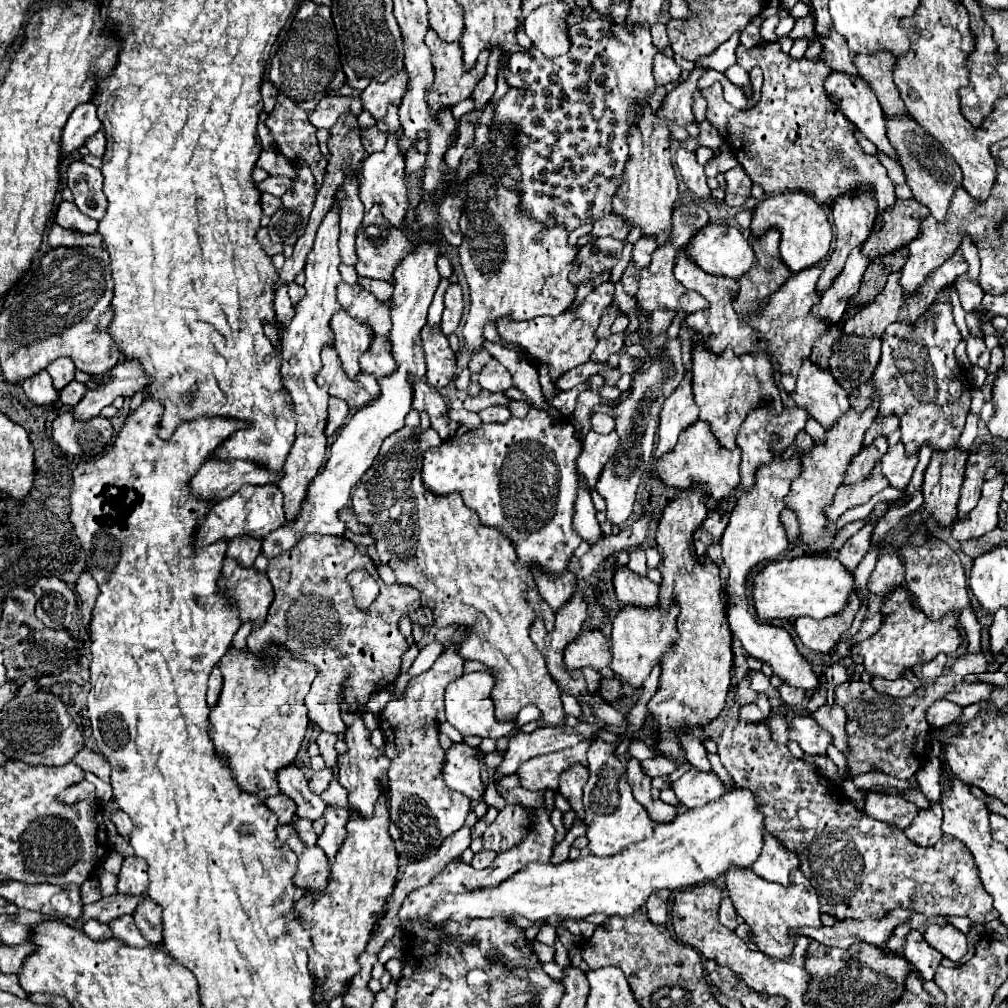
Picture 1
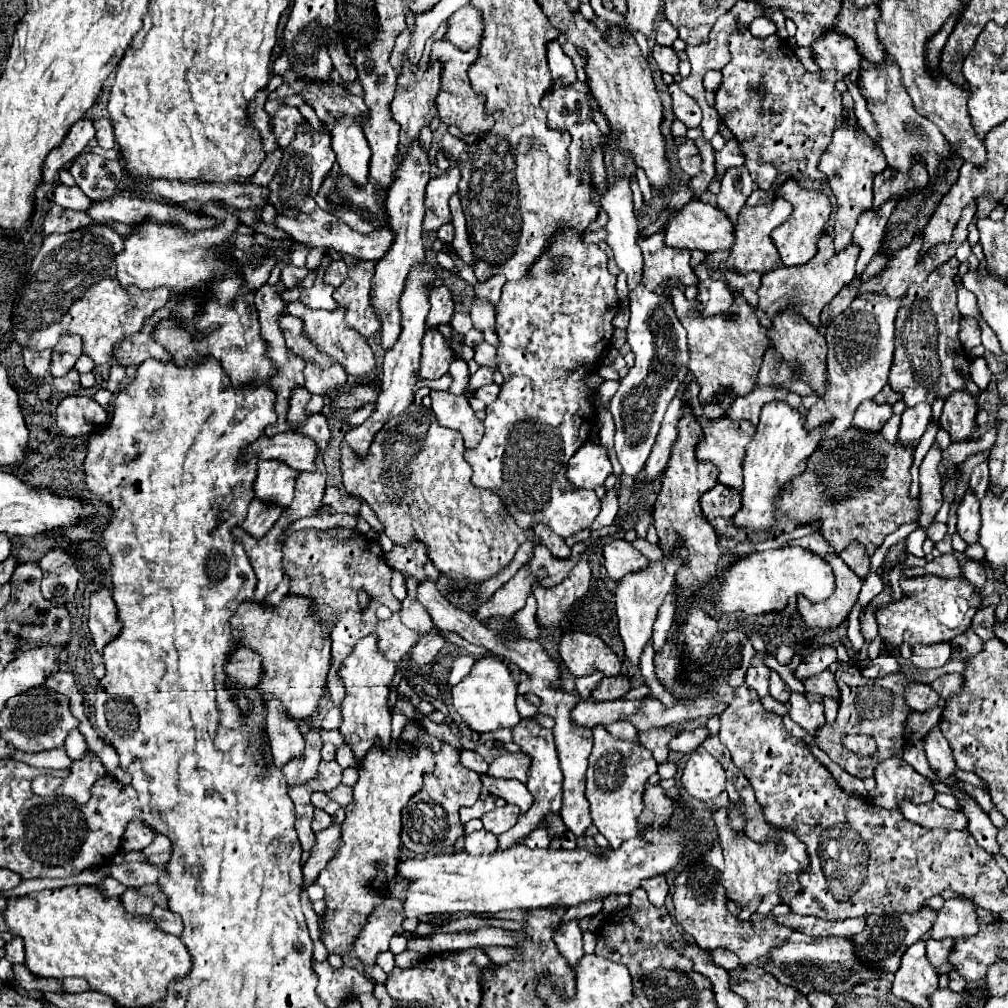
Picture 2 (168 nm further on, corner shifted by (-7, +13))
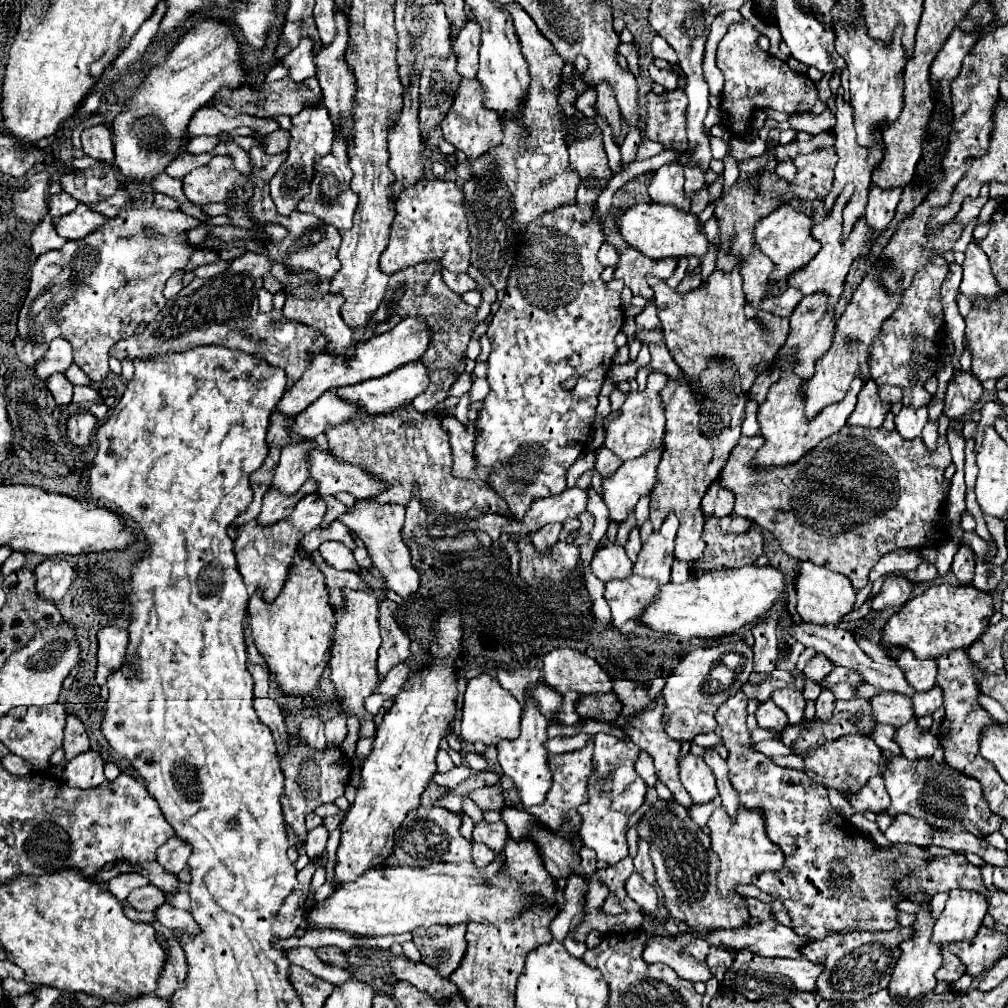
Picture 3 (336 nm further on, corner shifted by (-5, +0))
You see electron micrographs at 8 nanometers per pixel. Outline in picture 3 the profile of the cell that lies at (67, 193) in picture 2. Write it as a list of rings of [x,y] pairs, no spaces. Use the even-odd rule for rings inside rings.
[[[61,192],[61,194],[55,194],[49,198],[49,214],[53,218],[59,218],[59,216],[65,216],[69,212],[73,212],[77,208],[77,200],[73,196],[69,196],[67,192]]]

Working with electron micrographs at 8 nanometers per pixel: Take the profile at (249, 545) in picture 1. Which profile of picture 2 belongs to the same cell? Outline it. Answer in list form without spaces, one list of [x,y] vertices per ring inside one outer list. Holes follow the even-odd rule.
[[[261,503],[261,507],[249,507],[247,519],[243,521],[243,529],[253,535],[253,537],[263,537],[279,519],[281,515],[281,507],[265,507],[265,503]]]

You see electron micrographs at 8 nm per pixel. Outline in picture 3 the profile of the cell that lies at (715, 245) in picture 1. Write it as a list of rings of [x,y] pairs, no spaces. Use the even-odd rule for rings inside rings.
[[[637,204],[631,208],[625,208],[617,216],[617,226],[621,230],[621,236],[637,250],[641,250],[645,256],[653,260],[663,260],[663,258],[689,258],[697,256],[703,258],[709,250],[709,240],[703,234],[703,226],[699,218],[691,212],[683,212],[675,206],[665,206],[665,204]]]

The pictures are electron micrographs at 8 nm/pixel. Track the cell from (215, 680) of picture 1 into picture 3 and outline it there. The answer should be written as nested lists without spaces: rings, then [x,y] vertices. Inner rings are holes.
[[[249,666],[249,672],[255,680],[255,696],[263,698],[269,692],[269,672],[263,666]]]

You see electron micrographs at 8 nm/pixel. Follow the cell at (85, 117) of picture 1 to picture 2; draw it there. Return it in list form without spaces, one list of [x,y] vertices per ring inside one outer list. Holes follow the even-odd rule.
[[[79,119],[71,129],[69,133],[65,135],[63,143],[59,147],[55,147],[45,163],[43,163],[43,183],[55,183],[55,175],[59,173],[59,169],[73,161],[79,153],[83,153],[83,149],[89,145],[89,141],[95,137],[95,129],[93,129],[93,123],[87,121],[87,119]]]

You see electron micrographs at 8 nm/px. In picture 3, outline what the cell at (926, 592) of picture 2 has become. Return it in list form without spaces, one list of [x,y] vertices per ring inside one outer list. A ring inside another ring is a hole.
[[[933,584],[921,596],[915,596],[895,612],[883,626],[883,640],[891,646],[911,650],[919,660],[935,660],[943,652],[969,648],[987,630],[987,620],[993,614],[989,592],[979,592],[973,586]]]

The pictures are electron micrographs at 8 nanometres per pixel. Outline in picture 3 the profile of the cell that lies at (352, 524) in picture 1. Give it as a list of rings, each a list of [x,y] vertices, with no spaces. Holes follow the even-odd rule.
[[[325,496],[323,500],[325,500],[325,504],[327,504],[327,514],[325,514],[325,518],[323,518],[321,526],[327,526],[327,524],[335,522],[341,514],[345,514],[345,512],[347,512],[347,508],[345,508],[345,506],[335,498],[335,496]]]

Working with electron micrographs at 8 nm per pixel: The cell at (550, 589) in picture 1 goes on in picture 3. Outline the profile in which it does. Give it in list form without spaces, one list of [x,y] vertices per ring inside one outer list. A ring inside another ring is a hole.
[[[545,524],[541,530],[531,532],[529,540],[531,540],[531,544],[535,546],[537,552],[549,556],[551,550],[553,550],[553,546],[559,540],[559,532],[561,532],[561,524]]]

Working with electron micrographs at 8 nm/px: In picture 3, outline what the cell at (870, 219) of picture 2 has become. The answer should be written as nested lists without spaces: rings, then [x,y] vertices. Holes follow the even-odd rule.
[[[871,186],[869,192],[869,204],[865,208],[865,220],[871,228],[869,234],[869,246],[879,238],[879,234],[889,226],[889,222],[895,218],[895,208],[901,200],[901,190],[899,188],[891,188],[891,190],[883,190],[883,188],[875,188]]]

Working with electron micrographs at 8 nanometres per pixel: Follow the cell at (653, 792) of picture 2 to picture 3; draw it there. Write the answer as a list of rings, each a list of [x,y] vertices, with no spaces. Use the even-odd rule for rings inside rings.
[[[639,838],[639,848],[637,848],[637,856],[635,856],[635,870],[649,882],[655,884],[655,870],[653,870],[653,862],[649,858],[649,842],[645,838]]]

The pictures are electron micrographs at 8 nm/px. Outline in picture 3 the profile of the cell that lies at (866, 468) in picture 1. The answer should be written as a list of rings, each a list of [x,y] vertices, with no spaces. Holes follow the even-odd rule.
[[[869,380],[859,392],[859,402],[851,412],[847,424],[863,426],[863,428],[881,428],[889,410],[891,410],[891,404],[881,402],[881,398],[877,396],[875,380]]]

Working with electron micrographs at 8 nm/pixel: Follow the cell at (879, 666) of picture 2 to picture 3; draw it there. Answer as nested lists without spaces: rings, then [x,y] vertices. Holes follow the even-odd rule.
[[[833,684],[833,686],[829,686],[831,690],[833,690],[833,694],[835,694],[835,698],[851,698],[851,696],[855,696],[855,686],[851,686],[851,684]]]

